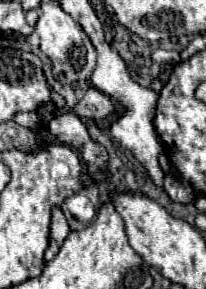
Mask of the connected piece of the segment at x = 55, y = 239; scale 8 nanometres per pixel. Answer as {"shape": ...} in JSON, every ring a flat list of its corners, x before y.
{"shape":[[59,208,53,210,53,218,51,218,51,240,49,240,49,248,45,252,45,262,53,260,53,256,59,252,59,248,63,246,67,234,69,234,69,226,67,226,67,220,63,216,63,212]]}

